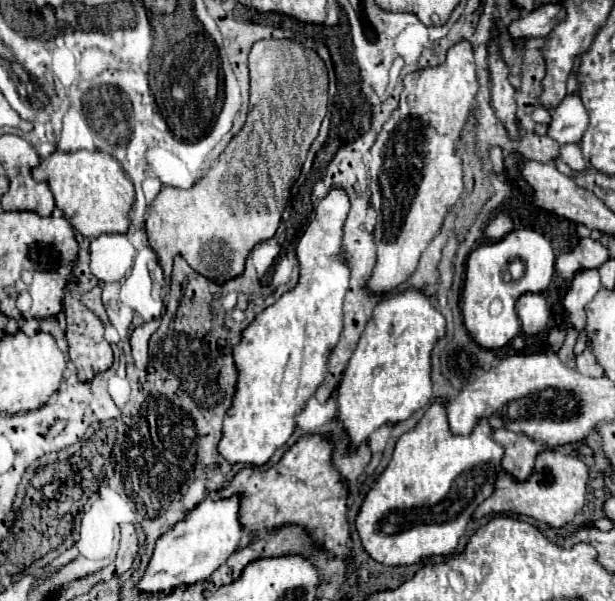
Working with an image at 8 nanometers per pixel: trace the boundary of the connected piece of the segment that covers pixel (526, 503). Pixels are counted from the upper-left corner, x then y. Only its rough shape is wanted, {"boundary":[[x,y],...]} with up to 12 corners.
{"boundary":[[544,447],[526,481],[500,475],[474,519],[560,529],[582,511],[588,465]]}

